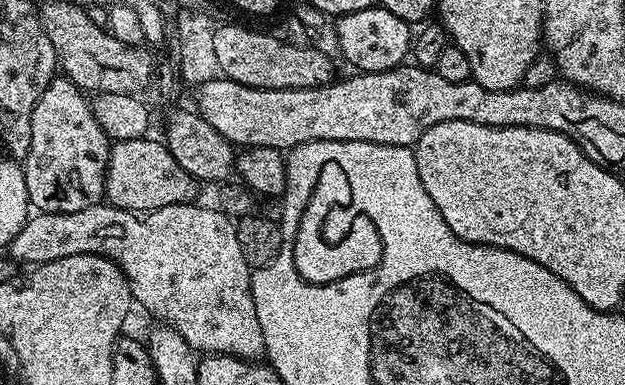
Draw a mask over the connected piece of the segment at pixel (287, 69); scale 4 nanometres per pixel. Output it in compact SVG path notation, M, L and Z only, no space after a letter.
M222 24L214 28L213 49L227 80L253 88L322 88L335 79L334 64L318 46L301 48L285 44L266 32L253 32L242 24Z

